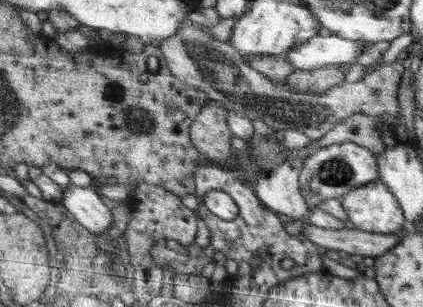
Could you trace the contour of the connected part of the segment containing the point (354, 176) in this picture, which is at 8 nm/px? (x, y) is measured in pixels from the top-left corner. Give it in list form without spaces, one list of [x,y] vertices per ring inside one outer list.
[[[342,142],[318,148],[312,155],[303,160],[299,187],[302,189],[307,202],[316,208],[320,202],[327,199],[341,199],[349,191],[378,179],[379,167],[376,163],[375,153],[362,147],[359,143]]]

